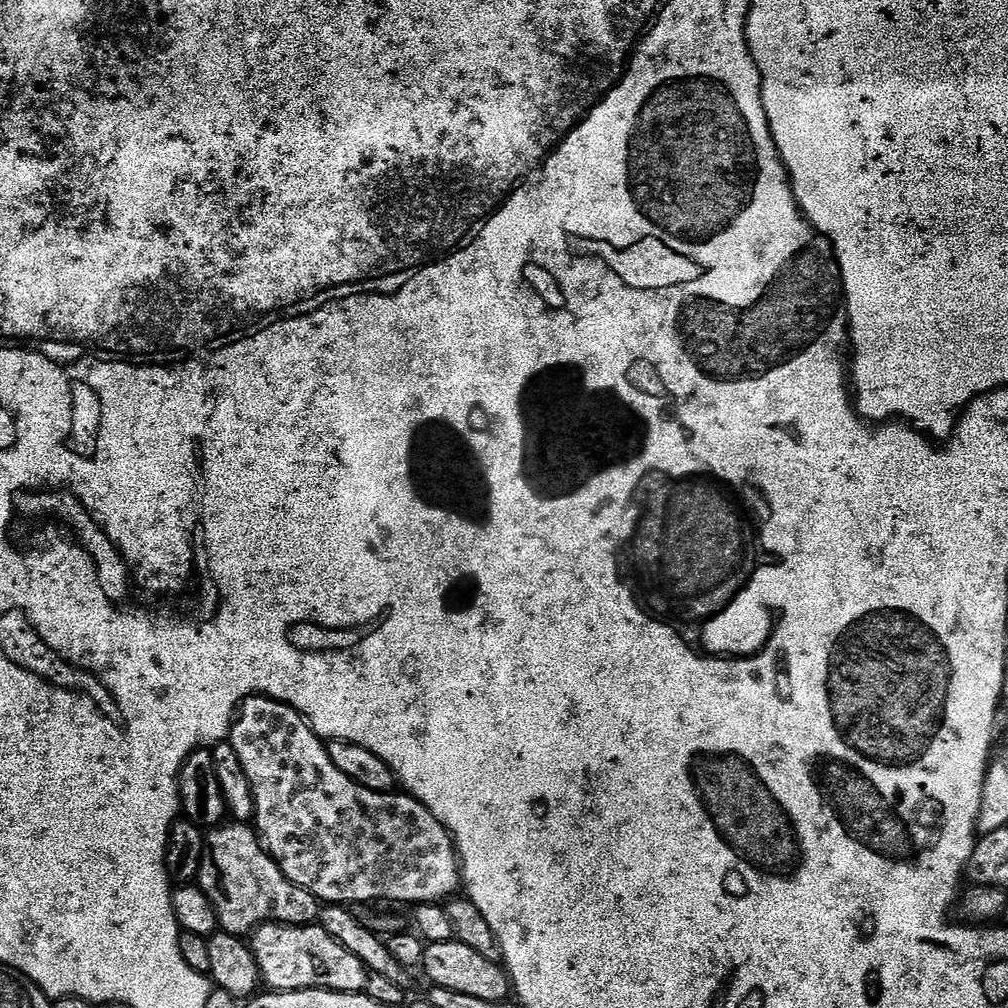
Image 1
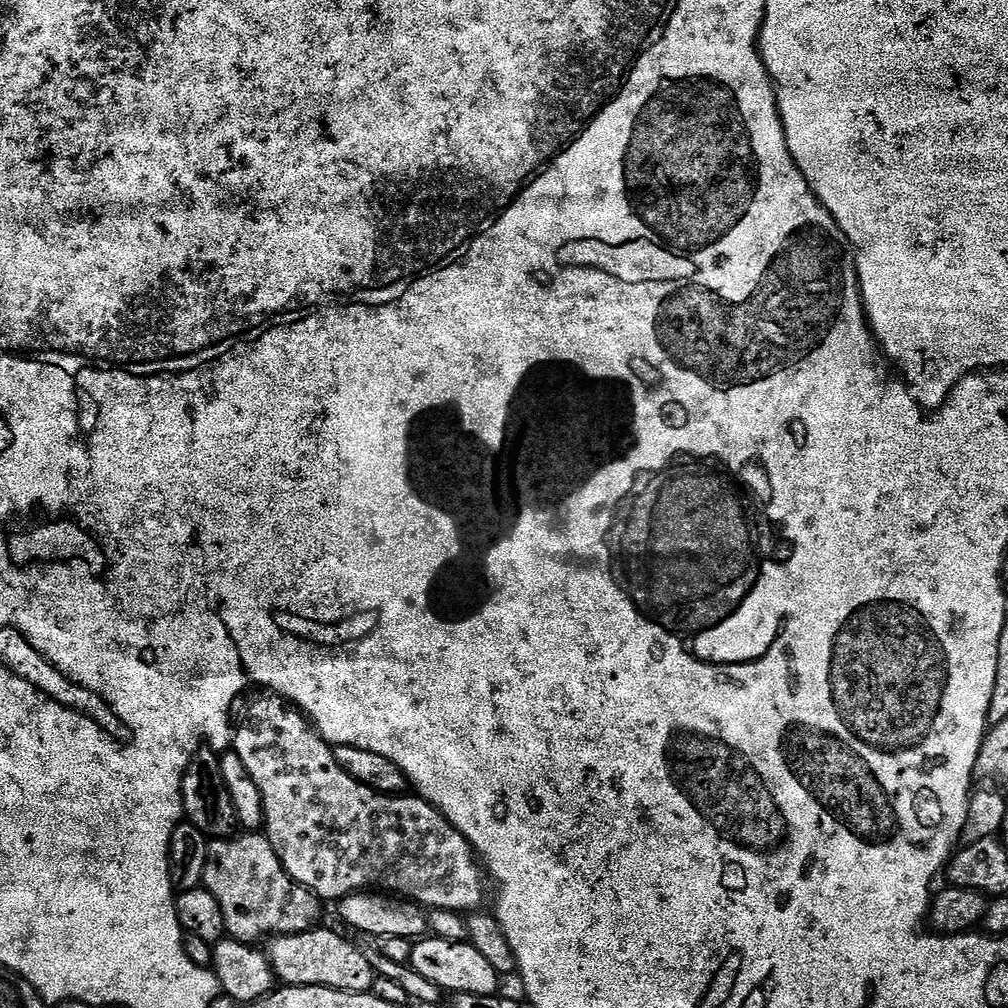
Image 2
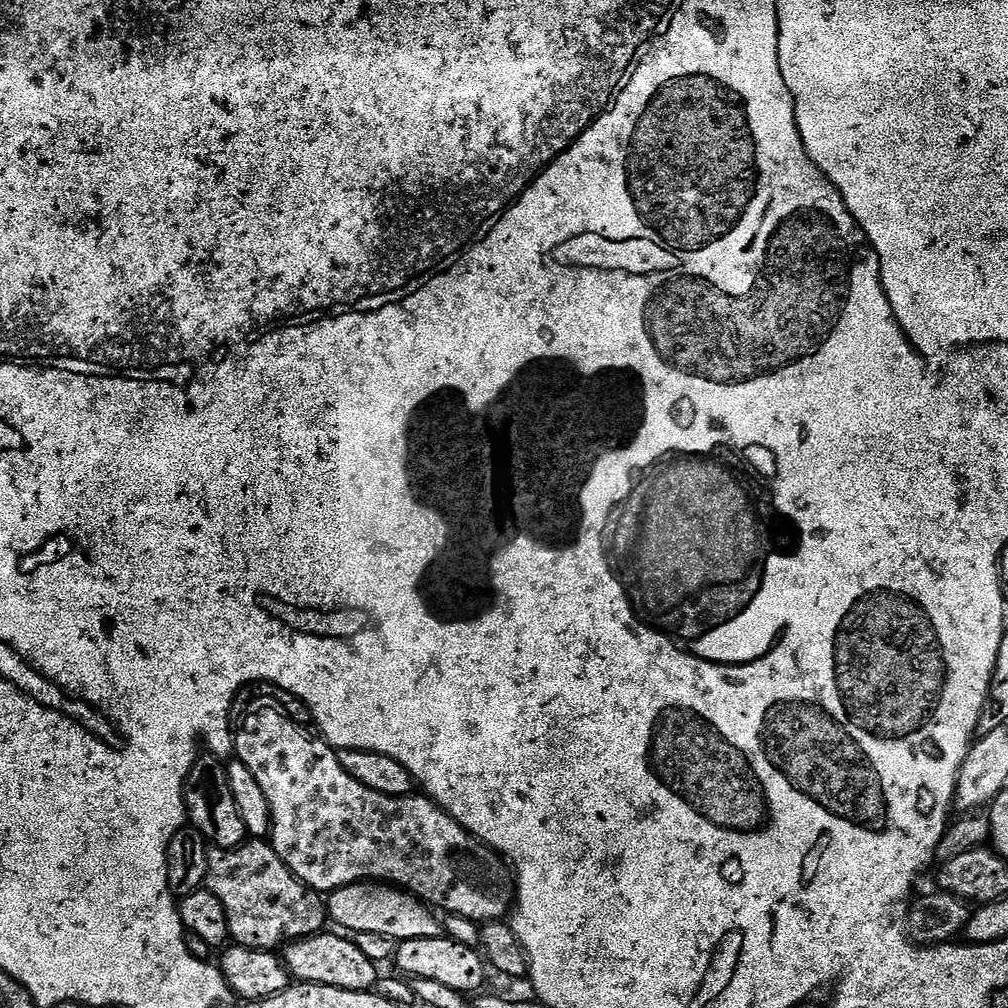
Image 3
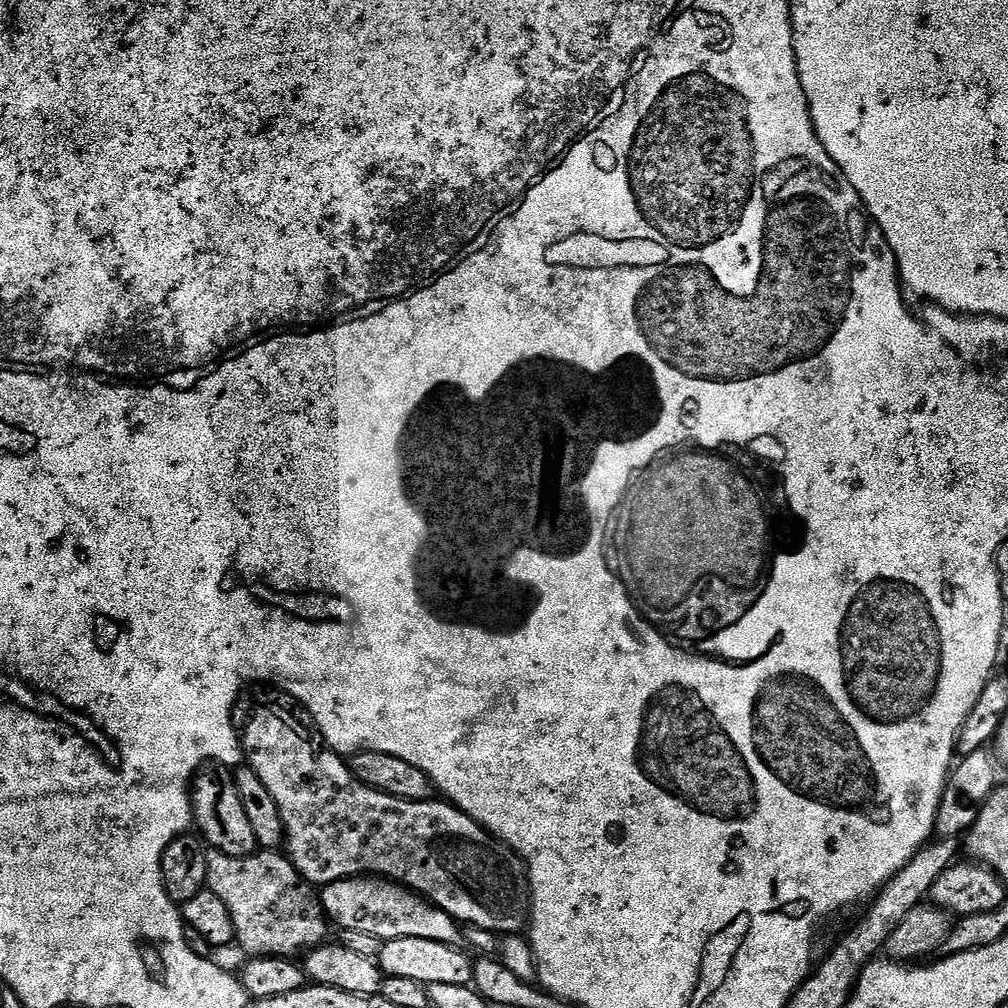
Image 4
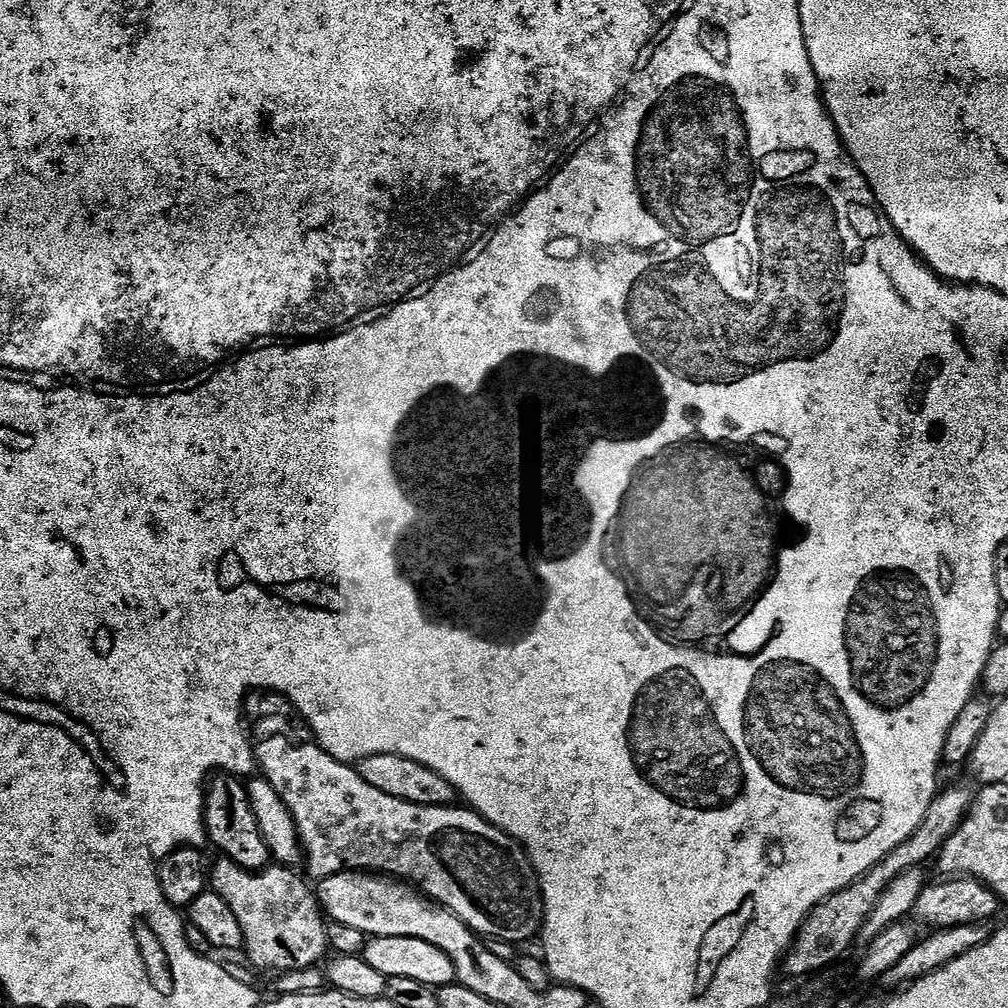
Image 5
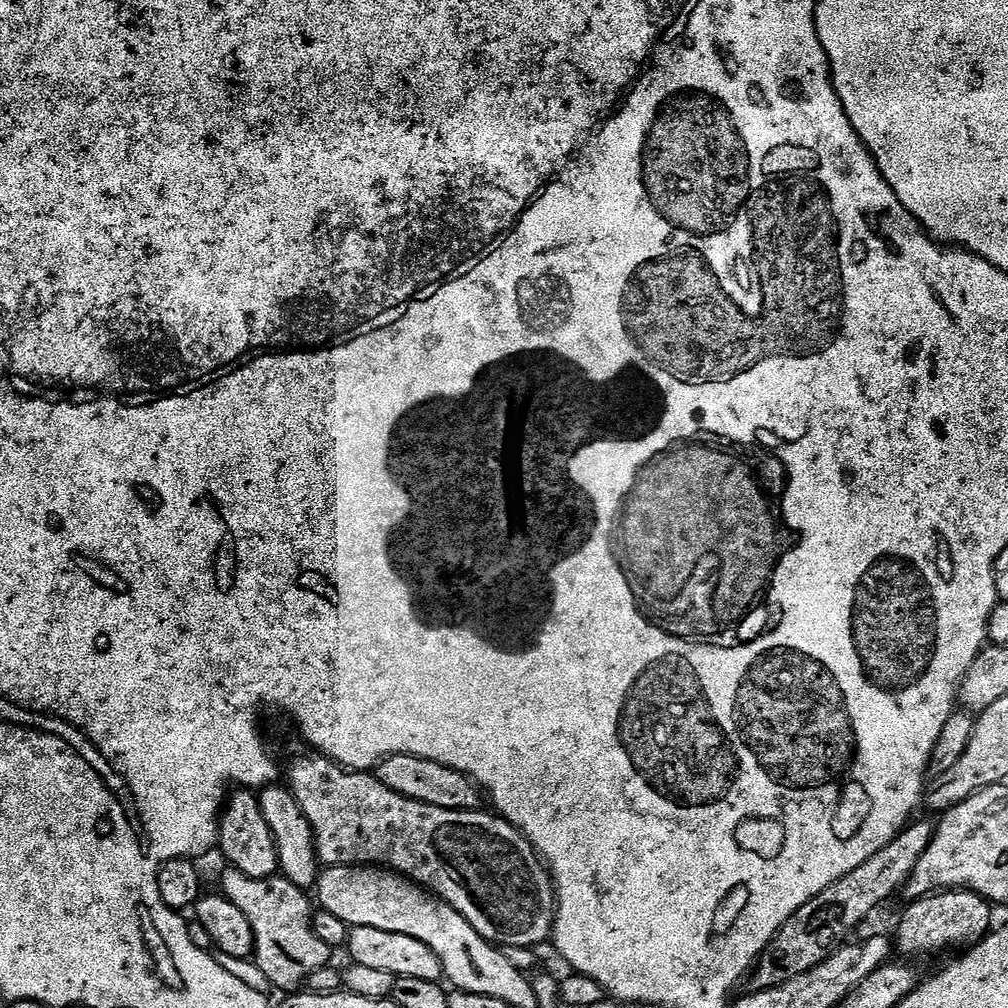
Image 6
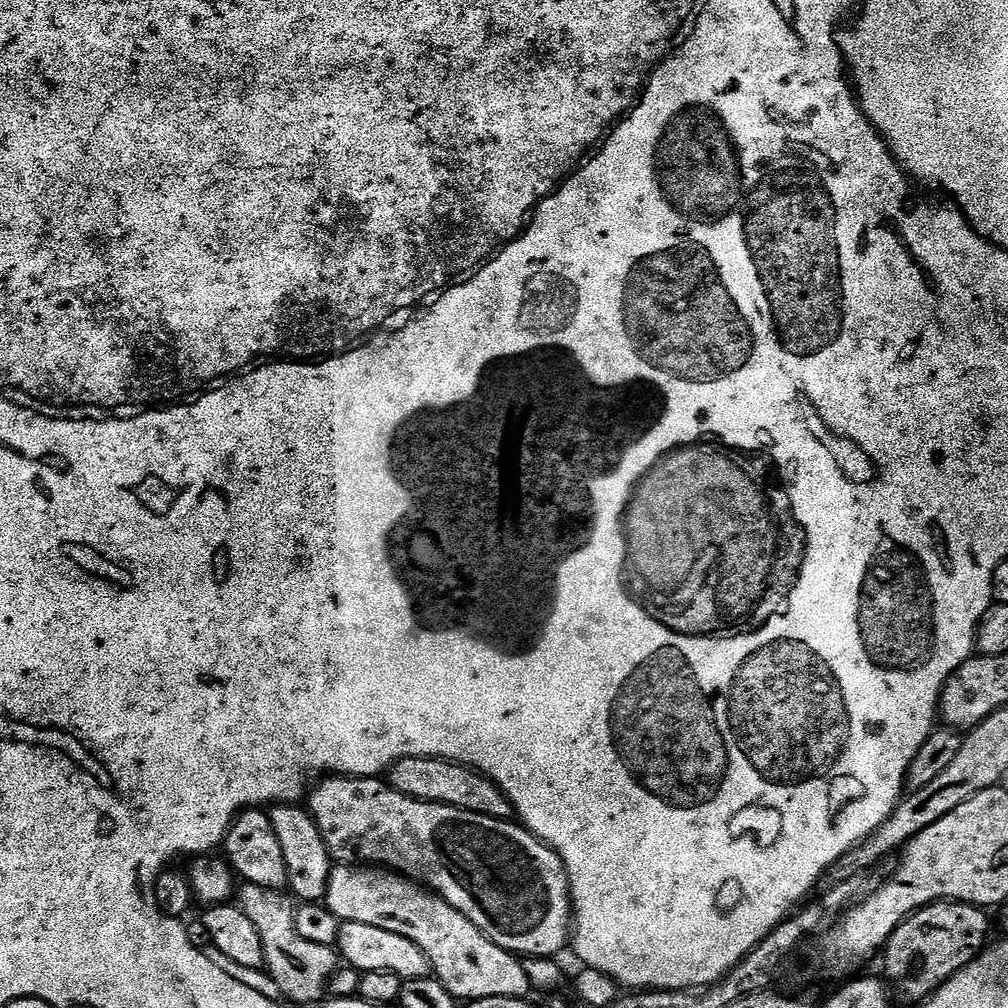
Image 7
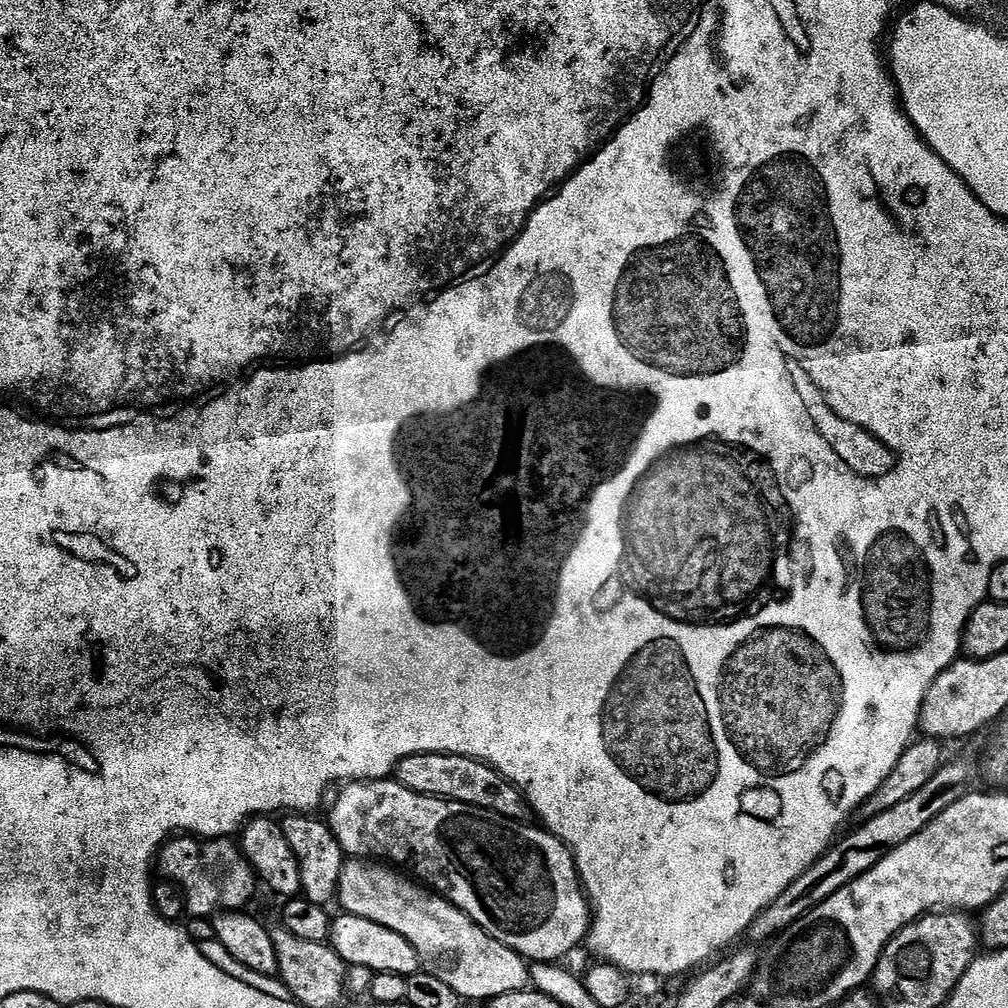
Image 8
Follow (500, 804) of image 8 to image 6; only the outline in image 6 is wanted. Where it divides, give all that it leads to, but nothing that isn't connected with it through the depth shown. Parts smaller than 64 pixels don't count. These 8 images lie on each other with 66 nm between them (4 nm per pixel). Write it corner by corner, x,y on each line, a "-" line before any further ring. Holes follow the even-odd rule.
394,754
381,760
376,765
374,774
378,782
386,786
386,790
394,790
394,794
402,794
402,798
410,798
426,806
438,806
442,810
451,812
474,812
481,807
482,792
476,781
450,766
442,766
442,762
410,754

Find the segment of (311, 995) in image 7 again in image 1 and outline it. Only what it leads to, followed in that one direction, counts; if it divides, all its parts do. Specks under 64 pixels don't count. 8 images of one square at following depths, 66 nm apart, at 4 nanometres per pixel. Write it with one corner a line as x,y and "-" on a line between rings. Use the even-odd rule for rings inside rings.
225,822
209,831
204,838
204,857
200,863
200,874
198,877
198,887
204,891
206,898
210,898
210,902
216,911
217,925
223,931
230,933
232,936
241,938
247,937
256,931
261,924
287,924
289,926
312,926
319,921
321,901
310,895
306,890
302,890
302,886
298,886
294,882
290,882
290,878
286,878
286,874
282,874
282,870
278,866
278,862
274,862
274,858
270,858
270,854
260,844
260,837
256,835
255,827
249,826
244,822

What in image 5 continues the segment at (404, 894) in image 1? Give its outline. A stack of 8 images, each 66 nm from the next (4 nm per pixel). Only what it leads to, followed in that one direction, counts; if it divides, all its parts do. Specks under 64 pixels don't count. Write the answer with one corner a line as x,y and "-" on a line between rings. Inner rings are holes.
268,716
258,721
256,736
255,763
259,771
260,768
264,771
261,772
263,779
278,790
298,826
300,847
304,849
303,863
308,864
307,875
313,881
319,882
349,870
371,870
415,886
441,908
451,910
467,928
481,937
493,936
520,946
523,940
541,931
544,902
536,872
524,845
510,838
510,834
498,830
498,826
486,822
467,806
422,806
374,790
370,782
358,775
353,765
336,760
315,742
303,744
296,737
295,726
280,716

